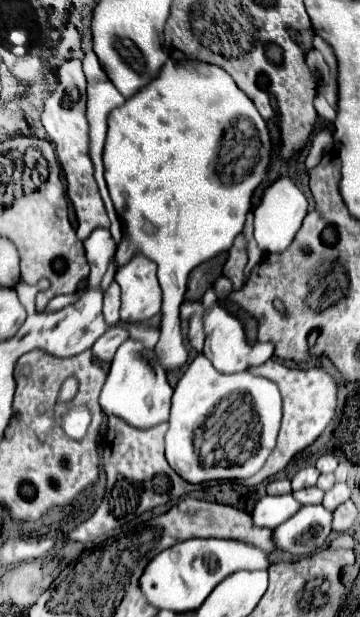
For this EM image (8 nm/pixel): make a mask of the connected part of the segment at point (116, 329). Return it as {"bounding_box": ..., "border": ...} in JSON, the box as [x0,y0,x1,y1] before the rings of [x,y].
{"bounding_box":[92,326,128,362],"border":[[[110,326],[92,346],[92,352],[96,358],[100,358],[102,362],[110,362],[118,350],[118,346],[122,342],[126,342],[128,338],[128,332],[126,328],[120,328],[120,326]]]}

